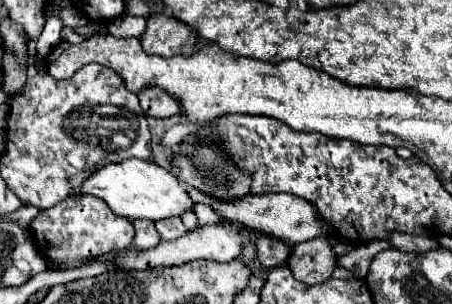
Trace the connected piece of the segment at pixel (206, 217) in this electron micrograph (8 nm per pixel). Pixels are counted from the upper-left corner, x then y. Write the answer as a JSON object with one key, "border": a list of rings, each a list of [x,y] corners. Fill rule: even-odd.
{"border":[[[196,204],[196,216],[198,216],[198,222],[200,224],[212,224],[212,226],[218,226],[218,224],[224,224],[226,220],[222,216],[218,216],[210,206],[206,204]]]}

